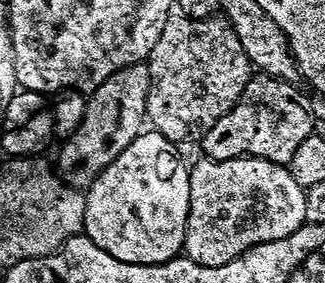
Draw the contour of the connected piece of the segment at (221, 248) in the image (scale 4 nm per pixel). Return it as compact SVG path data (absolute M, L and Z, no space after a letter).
M233 157L223 161L201 159L189 166L190 202L182 253L204 267L220 267L244 251L272 239L292 235L306 220L306 190L296 183L286 165L277 165L263 157Z

